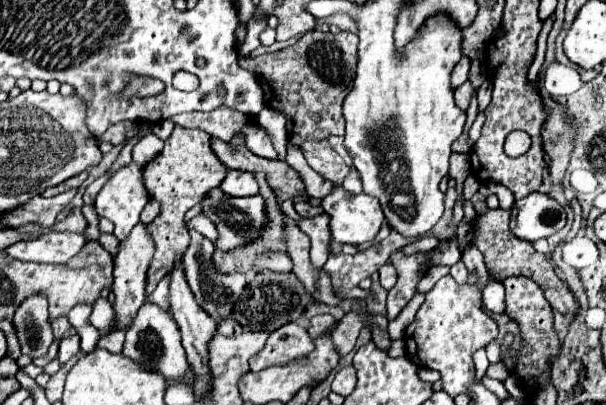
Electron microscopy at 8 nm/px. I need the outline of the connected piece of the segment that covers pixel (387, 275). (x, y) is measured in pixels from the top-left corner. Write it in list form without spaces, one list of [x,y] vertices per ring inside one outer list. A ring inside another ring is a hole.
[[[386,265],[380,269],[380,283],[382,283],[384,289],[392,289],[396,279],[398,279],[398,275],[396,275],[394,269],[386,269]]]

